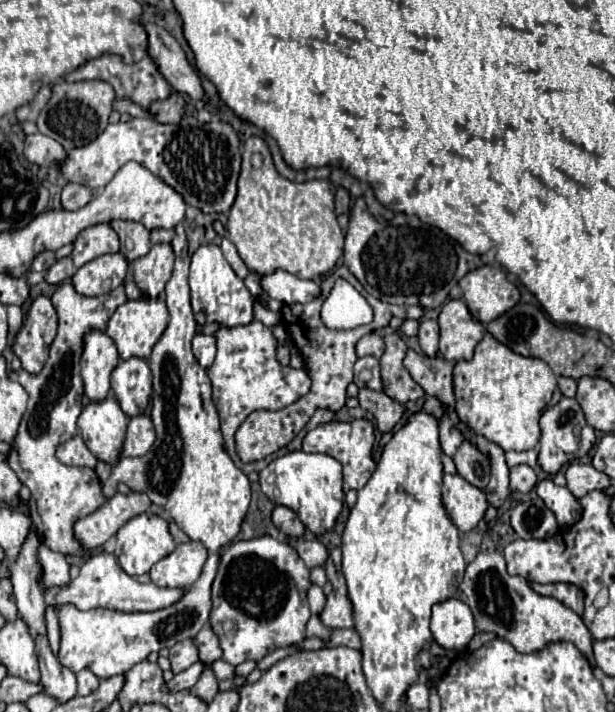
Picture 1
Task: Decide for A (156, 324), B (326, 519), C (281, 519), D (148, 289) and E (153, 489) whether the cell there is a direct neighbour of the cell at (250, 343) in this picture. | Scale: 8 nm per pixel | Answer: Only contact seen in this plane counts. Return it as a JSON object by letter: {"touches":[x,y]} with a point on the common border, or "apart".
{"A":"apart","B":{"touches":[278,456]},"C":"apart","D":"apart","E":{"touches":[220,425]}}

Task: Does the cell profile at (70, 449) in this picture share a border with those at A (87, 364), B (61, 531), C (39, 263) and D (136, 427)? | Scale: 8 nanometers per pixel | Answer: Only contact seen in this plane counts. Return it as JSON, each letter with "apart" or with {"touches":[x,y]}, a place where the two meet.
{"A":"apart","B":{"touches":[65,463]},"C":"apart","D":"apart"}

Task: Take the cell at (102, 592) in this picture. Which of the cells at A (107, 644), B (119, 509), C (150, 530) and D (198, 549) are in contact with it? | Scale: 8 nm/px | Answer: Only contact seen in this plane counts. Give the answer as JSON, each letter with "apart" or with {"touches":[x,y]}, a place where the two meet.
{"A":{"touches":[123,612]},"B":{"touches":[95,549]},"C":{"touches":[120,565]},"D":{"touches":[167,586]}}

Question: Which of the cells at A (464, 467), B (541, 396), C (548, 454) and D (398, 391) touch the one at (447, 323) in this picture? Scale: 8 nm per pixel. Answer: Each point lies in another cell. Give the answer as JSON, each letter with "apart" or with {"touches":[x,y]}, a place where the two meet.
{"A":"apart","B":{"touches":[473,351]},"C":"apart","D":"apart"}

